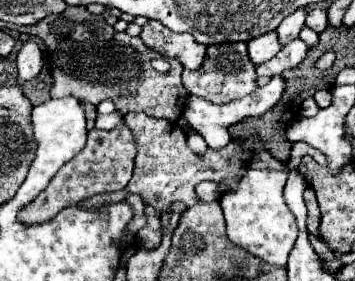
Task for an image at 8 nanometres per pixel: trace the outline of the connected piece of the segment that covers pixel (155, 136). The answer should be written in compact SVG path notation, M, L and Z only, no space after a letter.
M140 112L126 114L124 122L128 128L132 128L134 142L138 146L138 154L134 160L134 174L128 182L128 190L142 196L142 200L156 210L156 216L162 216L162 212L176 202L187 202L187 207L194 206L199 201L195 186L202 180L220 182L228 174L244 174L248 168L286 170L286 166L280 164L276 158L272 158L264 150L264 146L254 138L240 142L232 140L228 146L220 150L206 150L202 156L198 156L188 148L186 134L176 122L150 118Z

